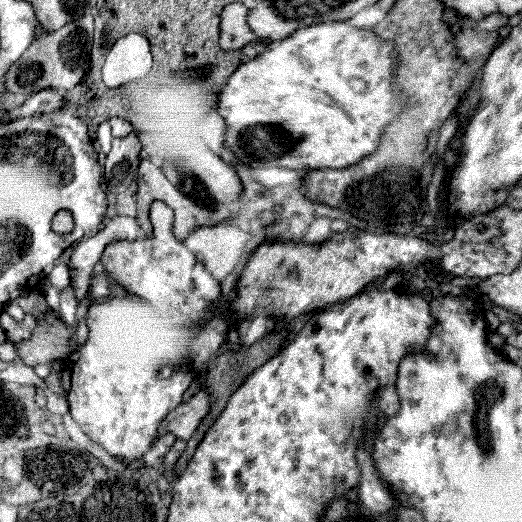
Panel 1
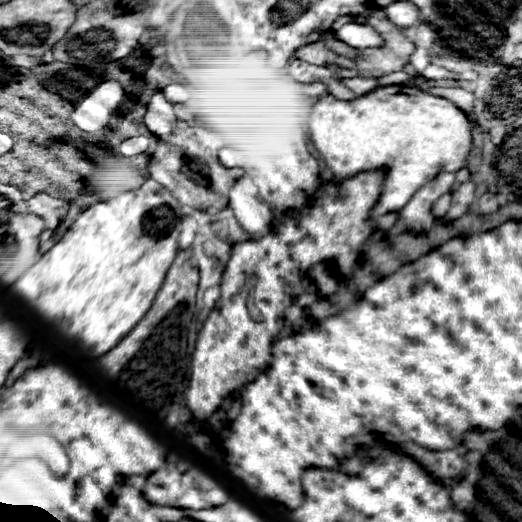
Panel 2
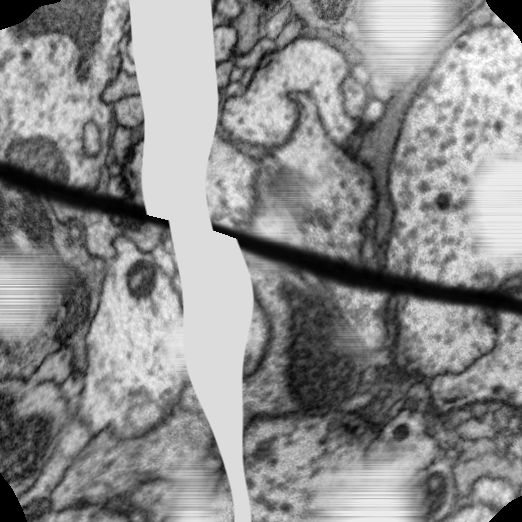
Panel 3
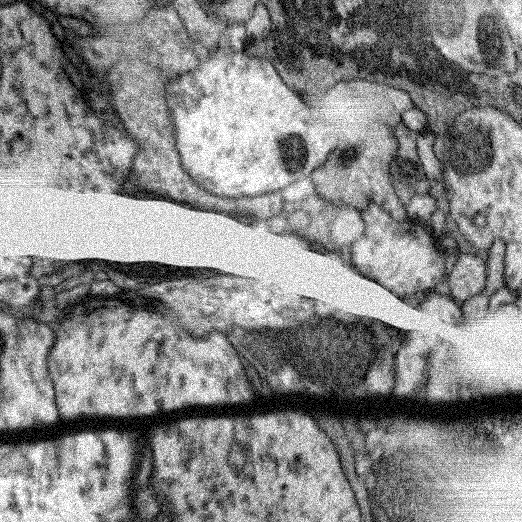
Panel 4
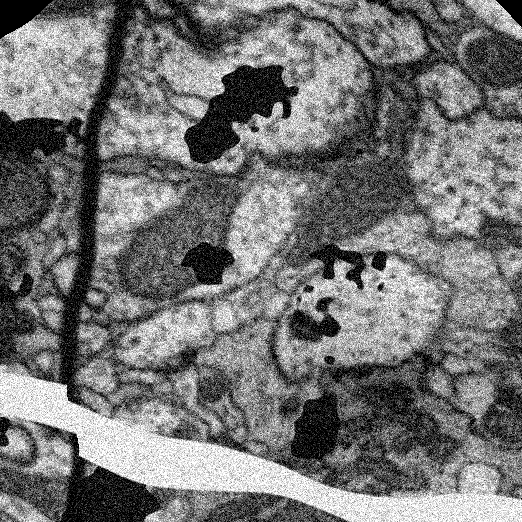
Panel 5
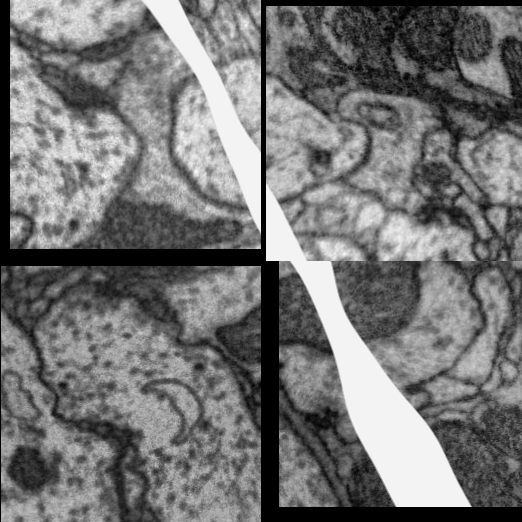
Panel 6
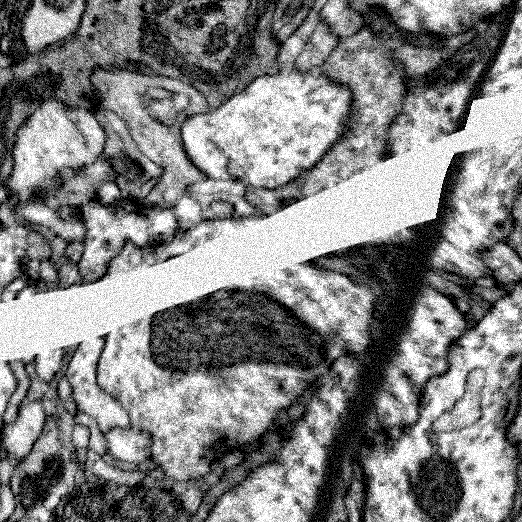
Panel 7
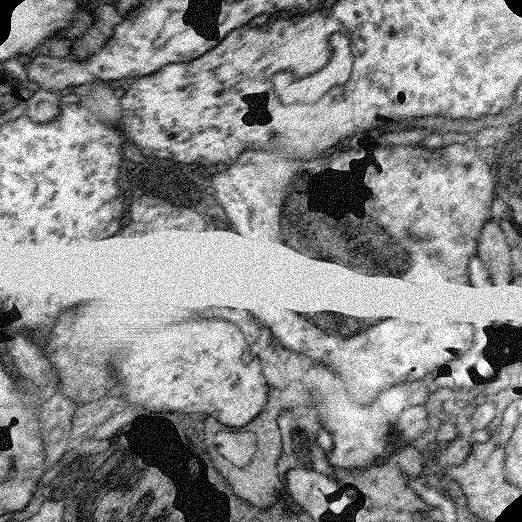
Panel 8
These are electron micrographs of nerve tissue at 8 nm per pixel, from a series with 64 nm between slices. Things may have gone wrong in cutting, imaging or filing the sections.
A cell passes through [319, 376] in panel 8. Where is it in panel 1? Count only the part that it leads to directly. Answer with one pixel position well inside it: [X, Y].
[157, 270]

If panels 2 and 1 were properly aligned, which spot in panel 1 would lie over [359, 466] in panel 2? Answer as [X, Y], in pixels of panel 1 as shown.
[395, 413]

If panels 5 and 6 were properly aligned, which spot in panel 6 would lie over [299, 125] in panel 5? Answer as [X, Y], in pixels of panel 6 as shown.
[129, 336]

